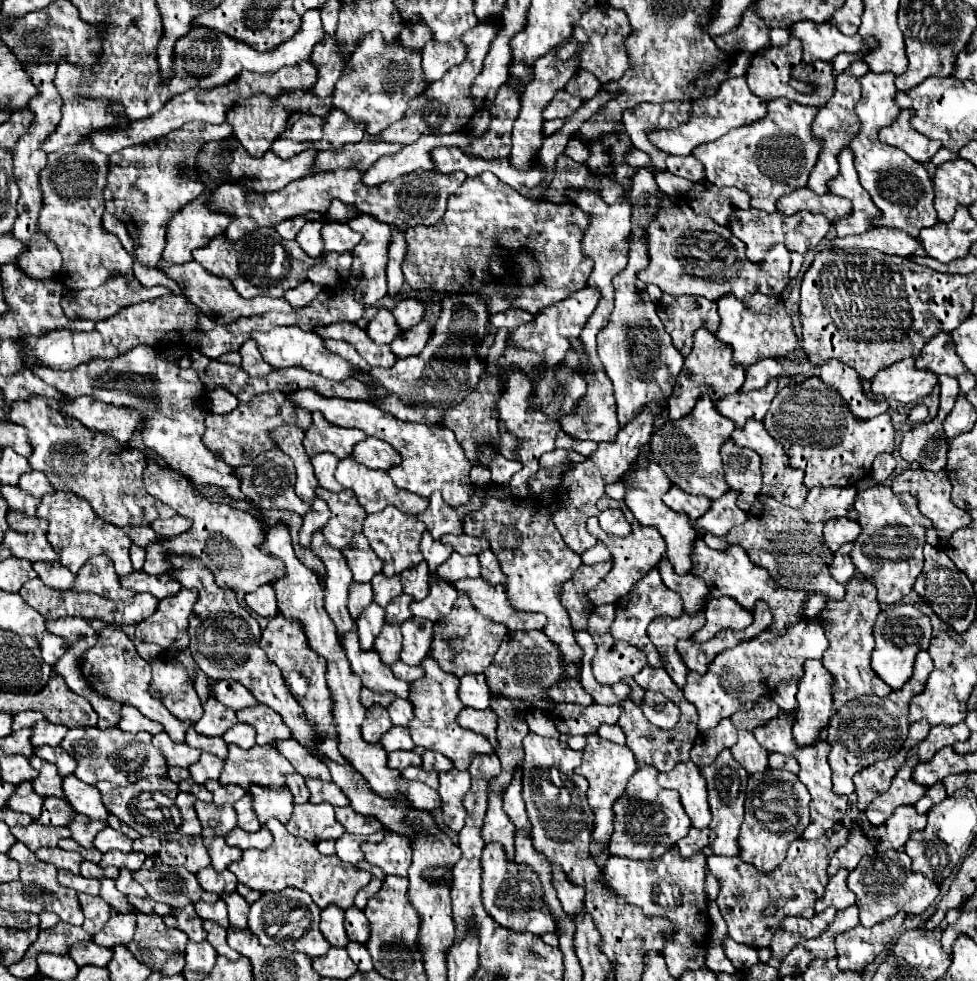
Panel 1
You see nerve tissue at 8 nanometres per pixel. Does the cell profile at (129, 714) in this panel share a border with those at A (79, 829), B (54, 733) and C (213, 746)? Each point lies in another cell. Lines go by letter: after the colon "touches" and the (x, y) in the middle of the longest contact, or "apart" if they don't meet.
A: apart
B: apart
C: apart

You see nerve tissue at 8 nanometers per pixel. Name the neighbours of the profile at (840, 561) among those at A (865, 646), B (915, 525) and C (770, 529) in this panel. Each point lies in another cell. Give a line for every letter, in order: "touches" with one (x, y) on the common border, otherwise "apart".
A: touches (850, 578)
B: touches (851, 557)
C: touches (837, 580)

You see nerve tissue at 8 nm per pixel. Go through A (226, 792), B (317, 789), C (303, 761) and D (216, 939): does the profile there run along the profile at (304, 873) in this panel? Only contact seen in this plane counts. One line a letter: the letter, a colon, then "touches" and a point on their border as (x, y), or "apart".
A: apart
B: apart
C: apart
D: apart

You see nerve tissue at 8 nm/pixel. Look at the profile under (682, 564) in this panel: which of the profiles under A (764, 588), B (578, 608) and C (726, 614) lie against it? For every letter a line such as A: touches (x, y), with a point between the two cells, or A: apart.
A: touches (690, 552)
B: apart
C: apart

